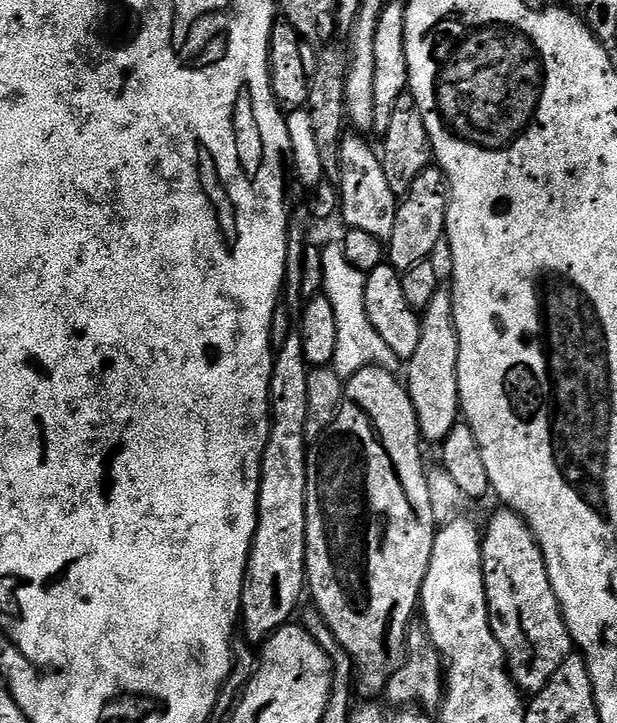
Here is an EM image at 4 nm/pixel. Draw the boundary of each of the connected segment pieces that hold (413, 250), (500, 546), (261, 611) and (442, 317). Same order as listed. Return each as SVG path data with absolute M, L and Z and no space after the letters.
M429 166L414 178L414 186L410 186L396 210L394 234L386 246L387 263L403 273L433 255L431 252L442 244L446 236L449 199L448 177L438 166Z
M507 506L492 516L482 538L484 585L494 634L518 688L538 694L573 651L574 641L554 590L543 550L531 526Z
M294 330L286 342L279 345L272 362L272 429L264 451L258 522L240 599L242 632L253 646L263 645L265 640L289 623L295 617L292 615L300 599L306 596L306 510L310 483L310 441L306 434L310 406L309 371L310 365L302 350L302 338L299 331Z
M442 290L434 294L434 302L423 309L420 317L422 342L418 342L418 350L414 350L412 359L406 364L408 396L412 399L420 434L425 441L443 442L462 416L458 390L460 339L456 329L455 306L451 291Z

